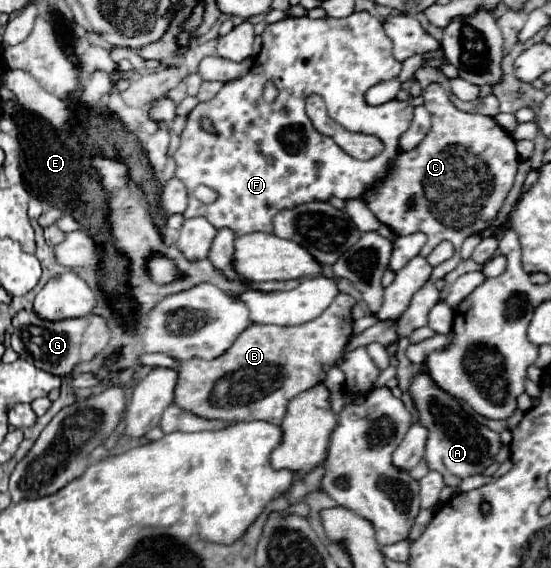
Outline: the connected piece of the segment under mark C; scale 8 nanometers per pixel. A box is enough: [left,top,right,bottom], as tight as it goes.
[364,83,520,335]

